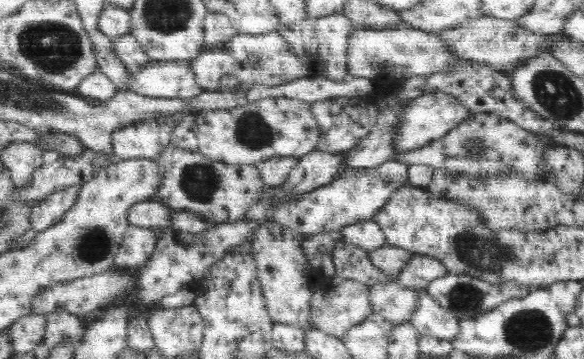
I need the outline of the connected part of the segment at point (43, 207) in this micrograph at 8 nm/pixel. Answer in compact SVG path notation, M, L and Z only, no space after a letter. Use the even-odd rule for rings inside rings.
M69 186L63 189L57 189L47 195L37 204L34 204L33 211L31 211L31 228L38 232L53 225L57 225L59 221L65 216L65 212L69 211L76 202L79 186Z

